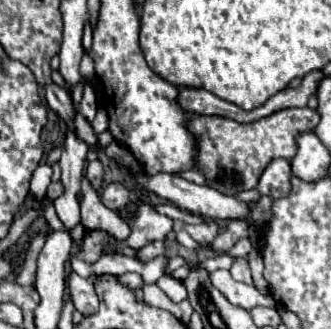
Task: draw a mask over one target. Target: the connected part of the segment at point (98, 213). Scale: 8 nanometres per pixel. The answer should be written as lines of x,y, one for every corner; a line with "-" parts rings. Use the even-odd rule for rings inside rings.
83,179
81,185
83,191
83,203
81,203
81,223
87,230
99,229
115,237
117,241
125,241
131,233
129,225
111,209
107,209
101,201
97,191
91,187
87,179

